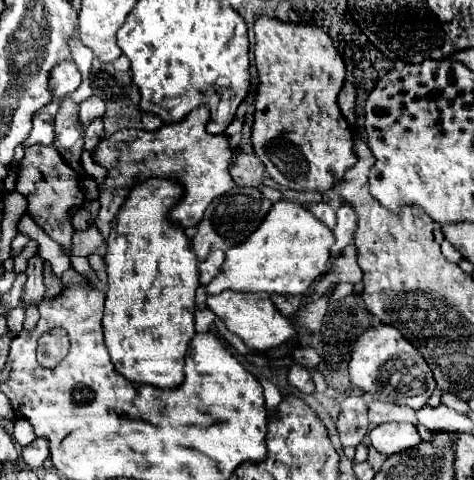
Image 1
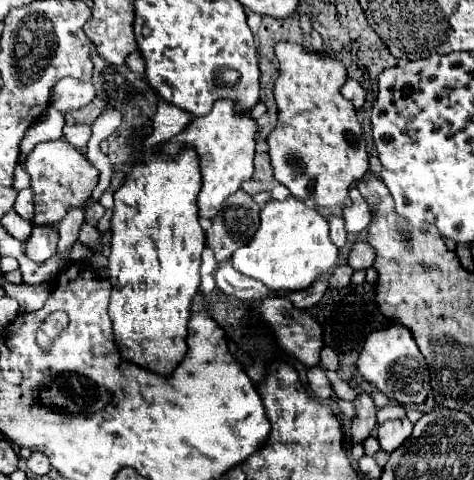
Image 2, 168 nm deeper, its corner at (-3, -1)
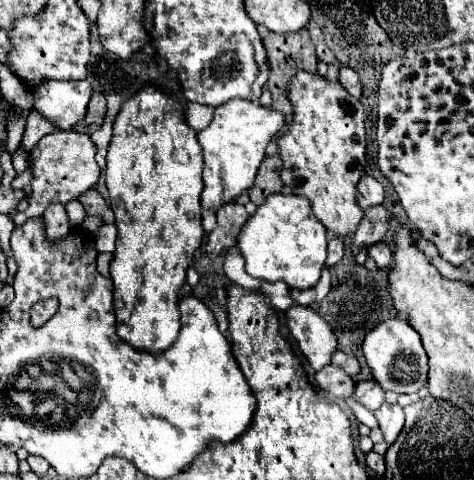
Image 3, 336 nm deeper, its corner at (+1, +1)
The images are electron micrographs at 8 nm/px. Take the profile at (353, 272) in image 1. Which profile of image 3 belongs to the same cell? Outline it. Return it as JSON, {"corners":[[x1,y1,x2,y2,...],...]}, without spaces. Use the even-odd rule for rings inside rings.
{"corners":[[375,243,375,245,371,245,369,247,369,257,371,259,375,259,375,263,377,263,377,267,381,267,381,269,385,269,385,267,389,267,389,263,391,263,391,257,393,257,393,251,391,251,391,247,387,245,387,243]]}

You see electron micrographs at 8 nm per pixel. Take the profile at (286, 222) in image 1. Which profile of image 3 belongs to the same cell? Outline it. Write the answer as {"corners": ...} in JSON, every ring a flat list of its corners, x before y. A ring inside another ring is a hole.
{"corners":[[273,193,245,223,237,247,245,257,245,269,251,277,269,283,285,281,293,289,309,289,319,281,327,259,327,229,317,221,305,197]]}

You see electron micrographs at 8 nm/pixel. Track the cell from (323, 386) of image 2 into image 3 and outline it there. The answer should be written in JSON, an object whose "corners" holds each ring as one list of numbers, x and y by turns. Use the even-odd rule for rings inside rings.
{"corners":[[325,367,321,371,317,371,317,385,335,395,335,397,341,397,341,399,347,399,347,397,353,397,353,391,355,391,355,381,353,377,349,377,343,369,339,367]]}

